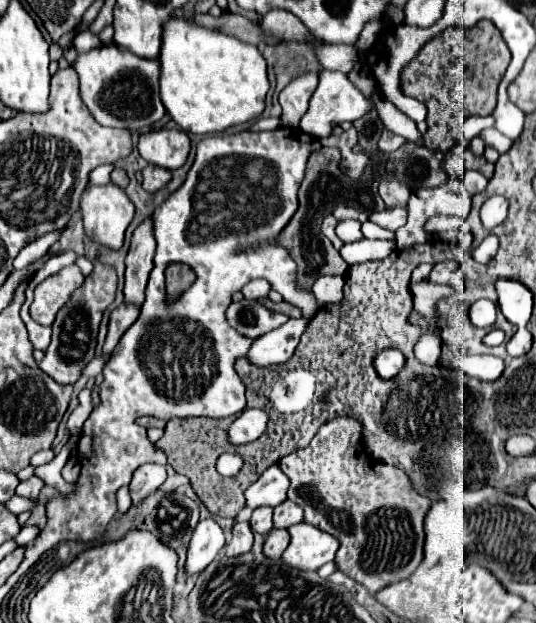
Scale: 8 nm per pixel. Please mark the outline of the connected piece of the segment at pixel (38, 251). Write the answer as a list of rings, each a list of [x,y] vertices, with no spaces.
[[[58,232],[58,234],[44,234],[42,238],[38,238],[36,242],[32,242],[30,246],[26,246],[26,248],[16,256],[14,268],[16,268],[16,270],[22,270],[22,268],[26,268],[30,262],[36,262],[38,258],[42,258],[42,256],[48,252],[48,248],[58,240],[58,236],[60,236],[60,232]]]

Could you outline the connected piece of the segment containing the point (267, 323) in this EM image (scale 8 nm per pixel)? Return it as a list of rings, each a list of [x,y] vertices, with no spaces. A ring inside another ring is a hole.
[[[246,298],[240,302],[232,302],[226,308],[226,318],[234,330],[252,340],[288,322],[288,316],[268,310],[258,300],[246,300]]]

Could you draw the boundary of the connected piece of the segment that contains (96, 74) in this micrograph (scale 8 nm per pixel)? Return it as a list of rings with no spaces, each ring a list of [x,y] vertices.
[[[100,44],[100,48],[94,48],[86,54],[78,54],[72,68],[80,78],[82,102],[102,126],[140,130],[152,126],[166,114],[158,92],[158,60],[140,58],[116,44]]]

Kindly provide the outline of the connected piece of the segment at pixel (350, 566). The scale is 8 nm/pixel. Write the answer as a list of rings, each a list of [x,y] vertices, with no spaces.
[[[344,416],[326,422],[306,448],[284,456],[278,464],[290,480],[288,500],[304,510],[304,520],[340,540],[340,550],[334,560],[338,570],[366,586],[370,594],[414,574],[422,560],[424,518],[430,508],[430,500],[412,488],[410,478],[400,468],[372,460],[366,454],[362,444],[362,424],[358,420]]]

